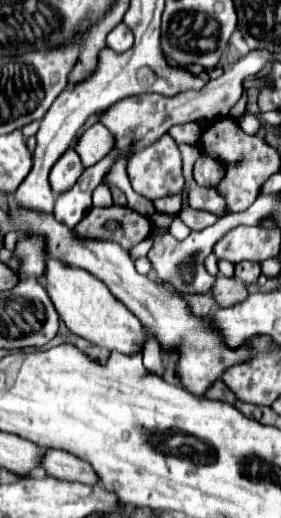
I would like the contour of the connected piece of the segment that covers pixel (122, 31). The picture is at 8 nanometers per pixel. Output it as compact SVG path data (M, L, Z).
M118 24L118 28L114 28L108 38L106 44L108 48L116 50L116 52L125 52L129 50L134 43L134 36L131 30L125 24Z

